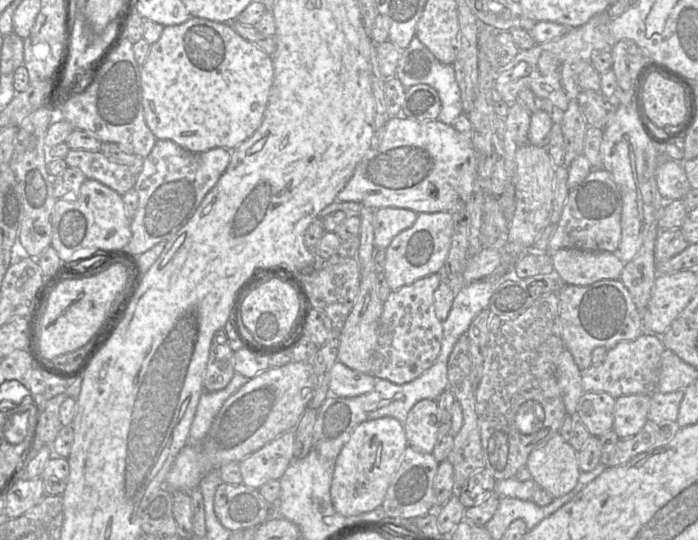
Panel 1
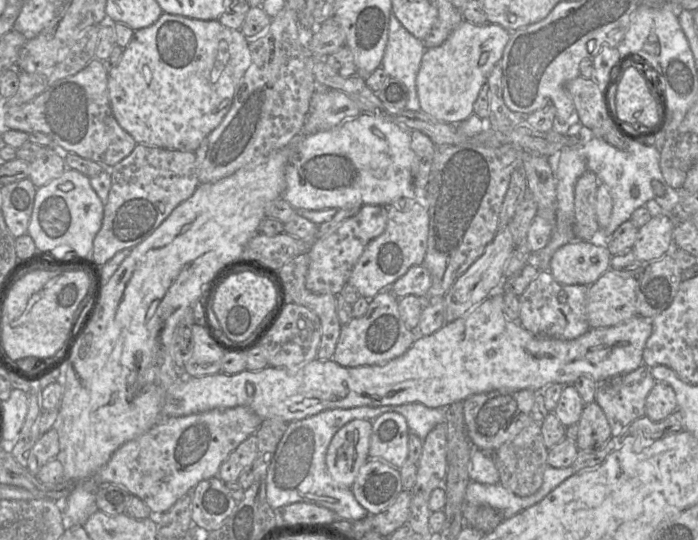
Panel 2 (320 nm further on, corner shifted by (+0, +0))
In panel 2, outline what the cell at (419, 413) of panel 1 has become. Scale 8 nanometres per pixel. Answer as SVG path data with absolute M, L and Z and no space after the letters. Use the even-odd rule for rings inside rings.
M386 412L371 421L369 458L378 458L400 468L408 457L410 430L403 415Z

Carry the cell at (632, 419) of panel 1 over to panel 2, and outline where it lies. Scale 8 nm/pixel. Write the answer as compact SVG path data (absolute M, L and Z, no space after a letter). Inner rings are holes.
M595 401L584 406L577 426L575 443L578 450L595 451L612 436L608 420Z

